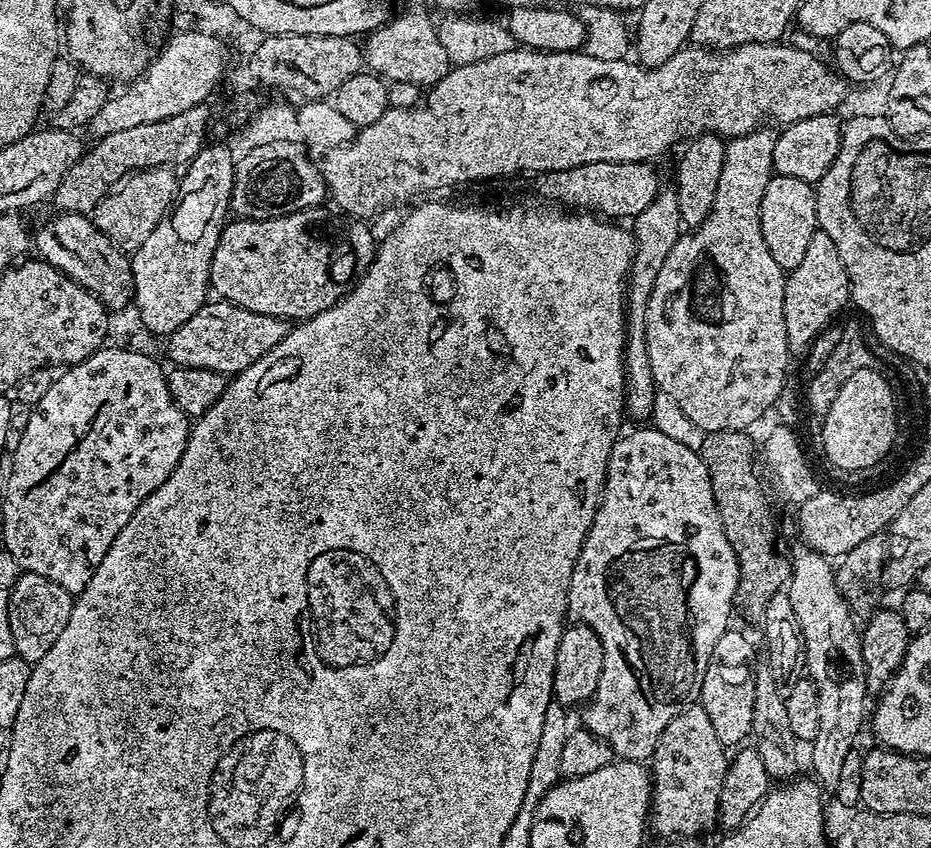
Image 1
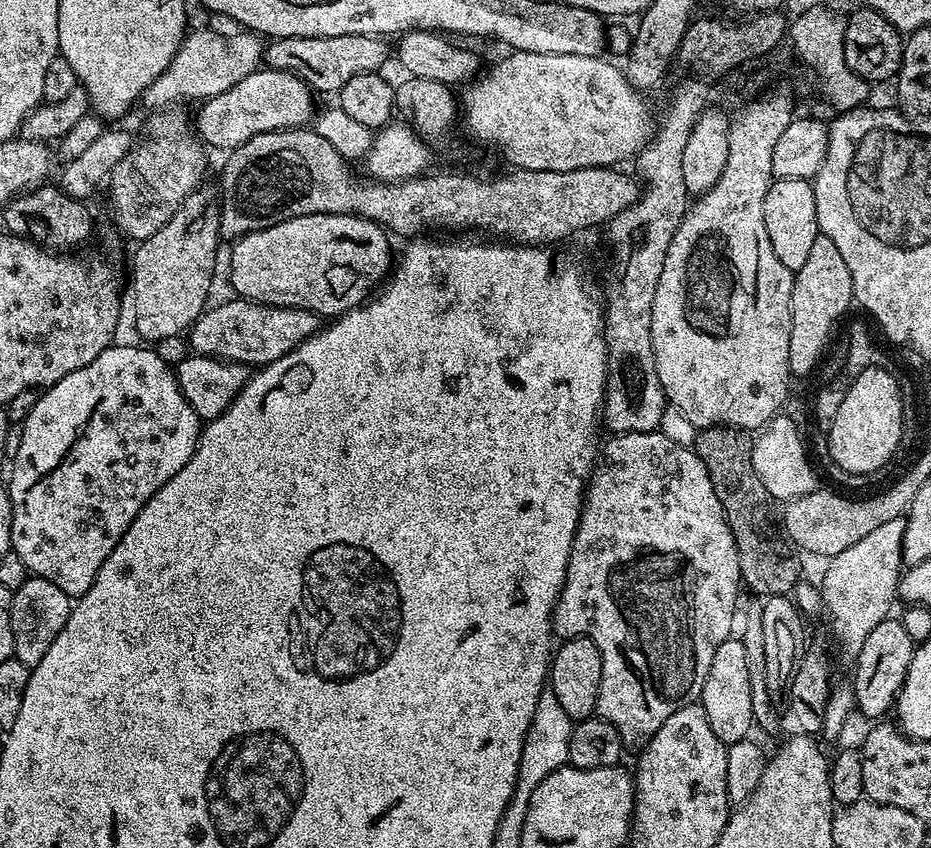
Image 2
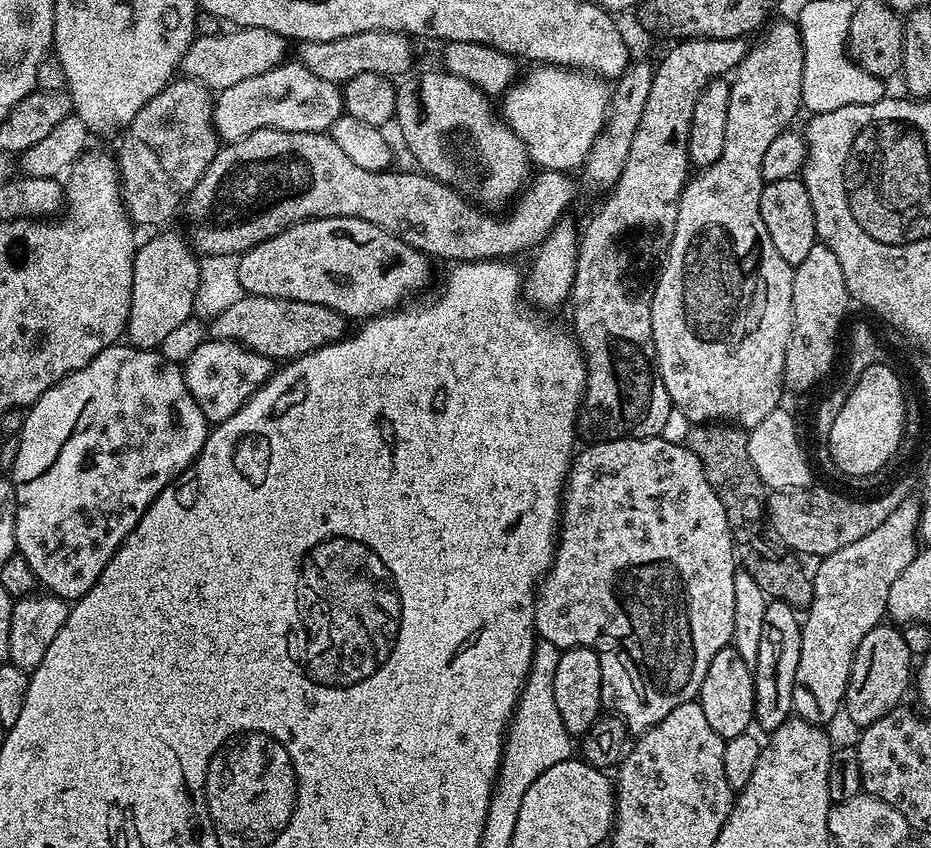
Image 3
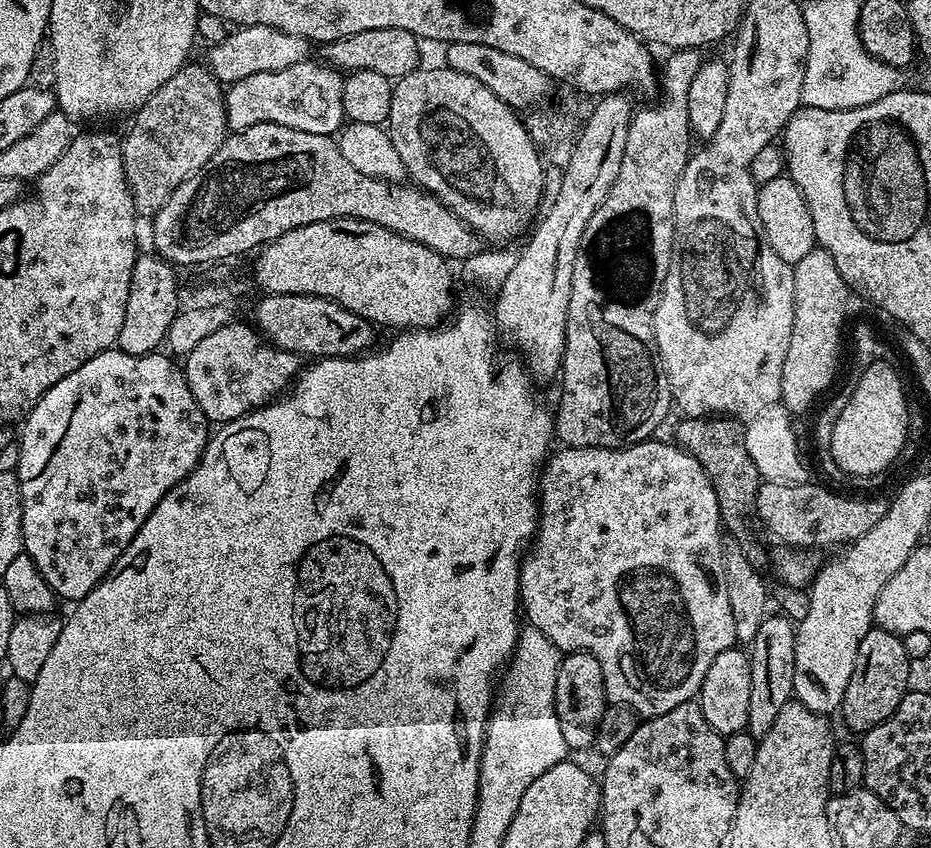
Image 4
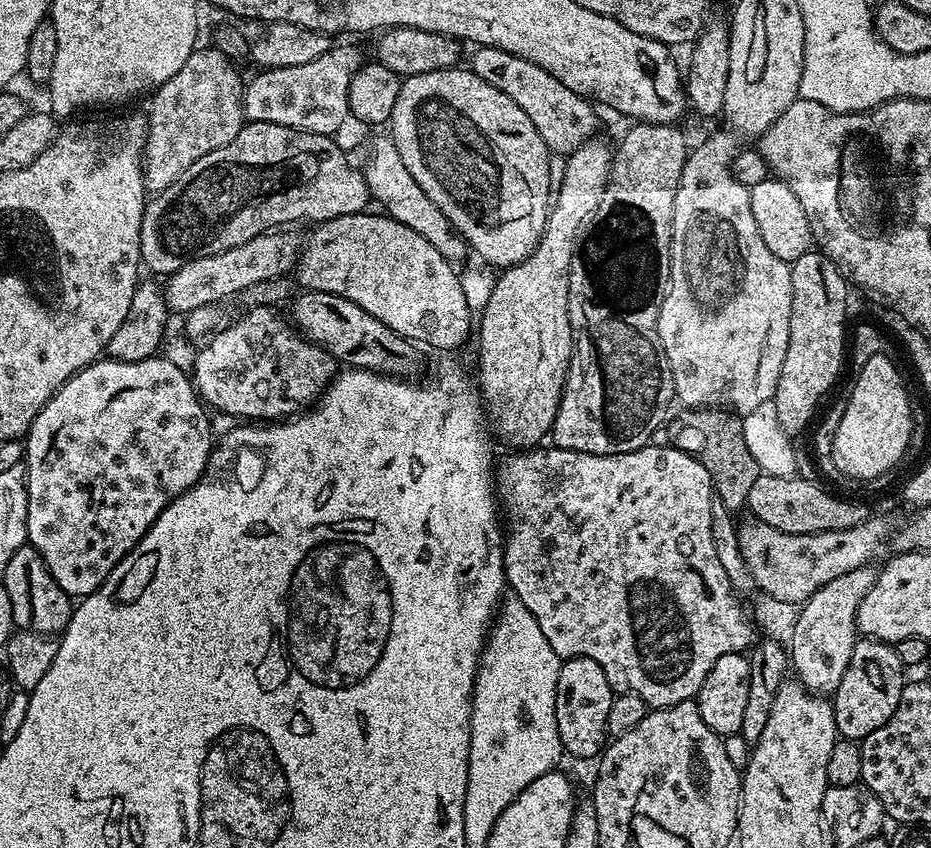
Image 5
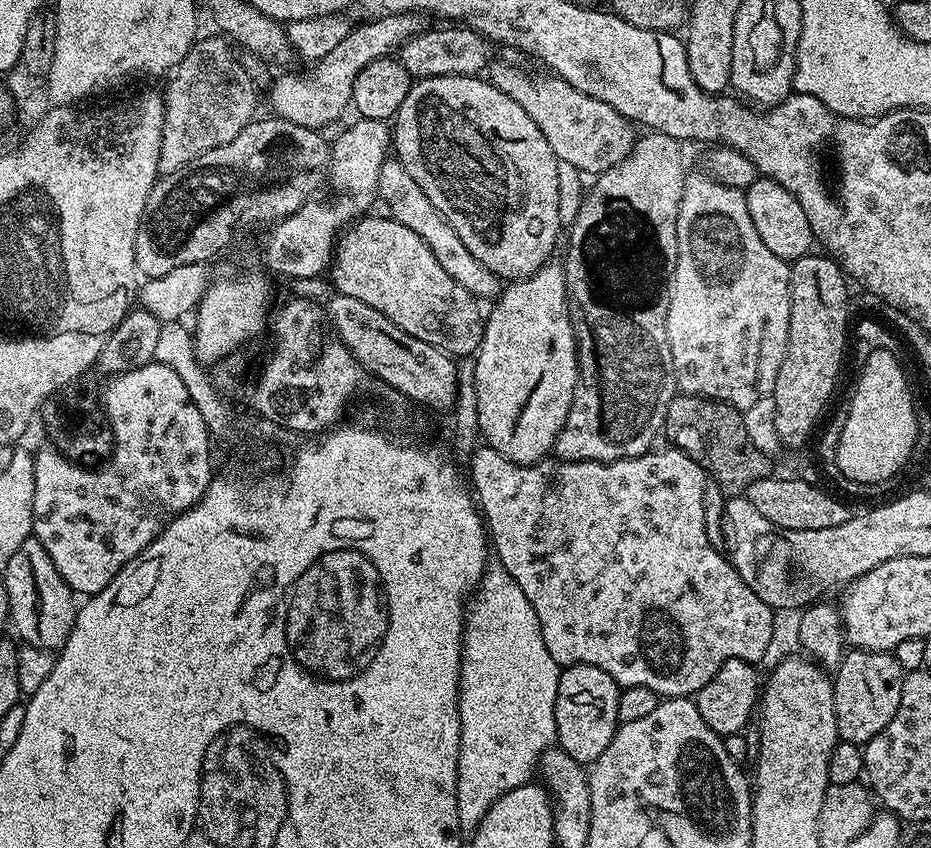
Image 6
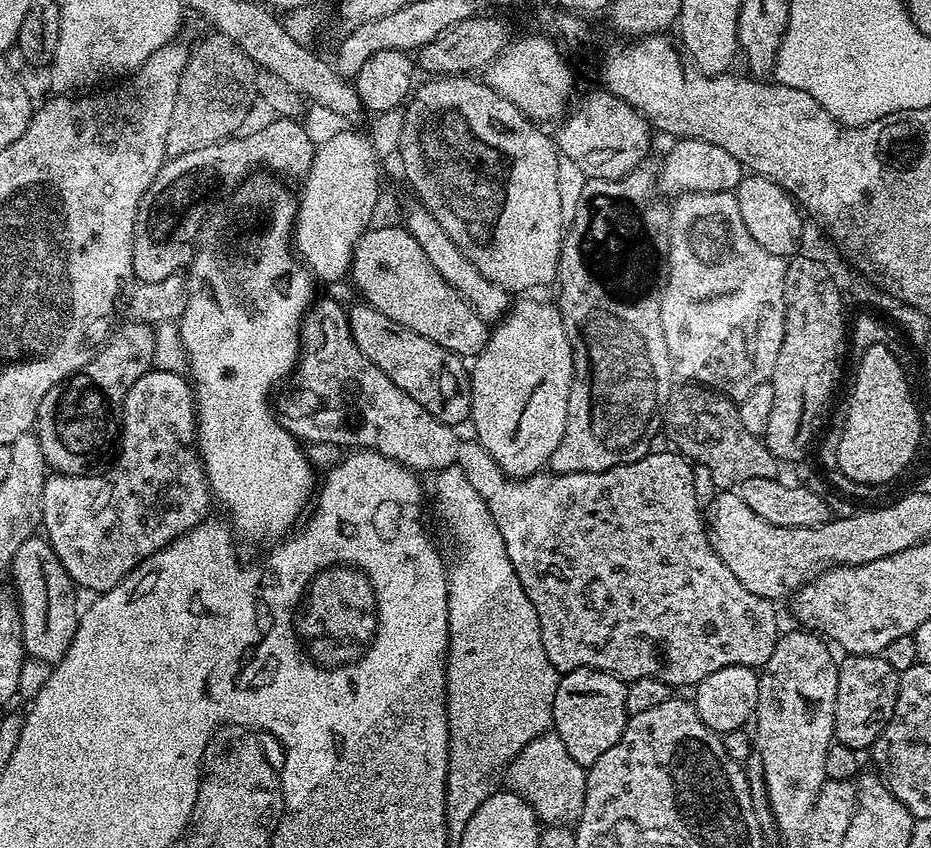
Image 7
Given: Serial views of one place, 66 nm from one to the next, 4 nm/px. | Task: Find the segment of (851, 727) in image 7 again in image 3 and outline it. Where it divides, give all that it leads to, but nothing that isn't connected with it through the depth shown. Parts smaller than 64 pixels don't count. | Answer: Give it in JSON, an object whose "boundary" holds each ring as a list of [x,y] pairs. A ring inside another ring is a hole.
{"boundary":[[[881,622],[858,642],[850,678],[844,695],[843,711],[859,726],[878,722],[886,714],[901,707],[904,691],[909,691],[914,680],[914,657],[906,638],[899,627],[888,622]],[[889,624],[889,625],[888,625]],[[892,627],[892,628],[891,628]],[[913,663],[913,664],[912,664]]]}

